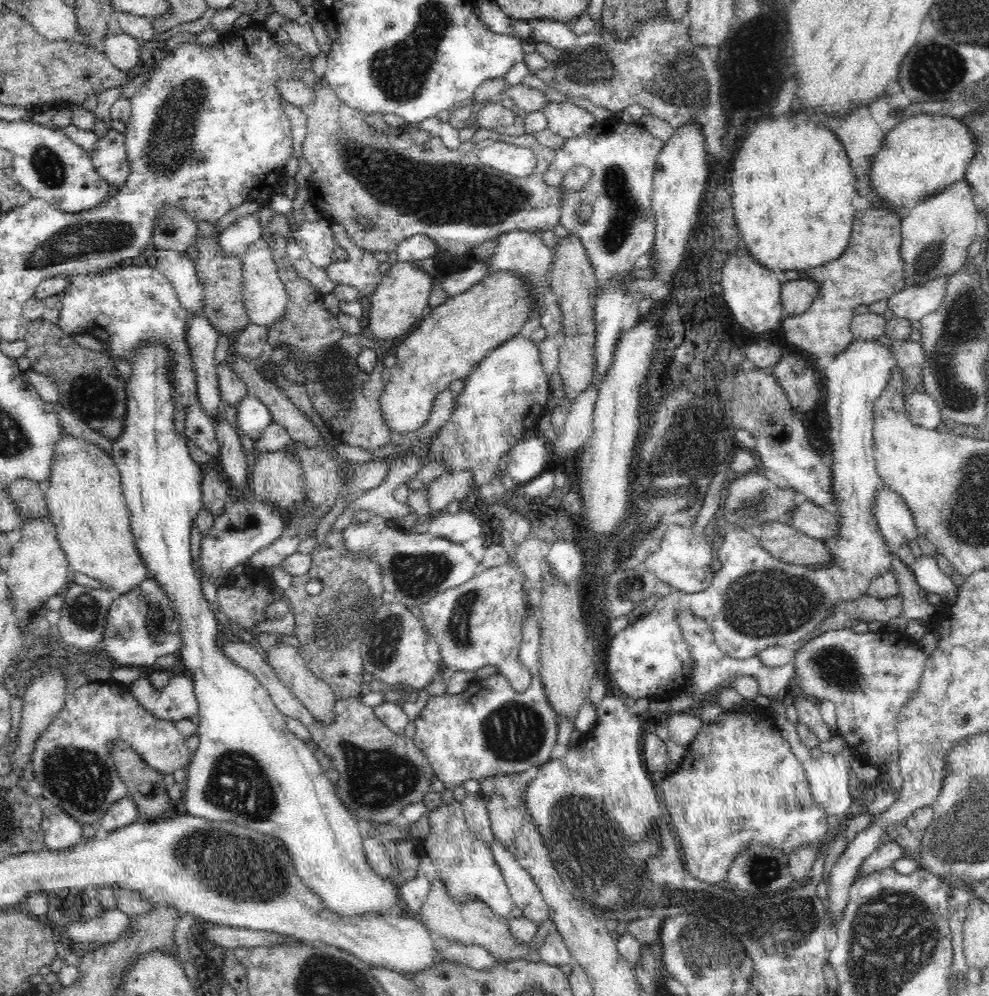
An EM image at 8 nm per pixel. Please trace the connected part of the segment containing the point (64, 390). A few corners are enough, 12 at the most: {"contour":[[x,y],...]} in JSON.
{"contour":[[28,323],[31,368],[58,404],[108,440],[123,429],[124,379],[106,351],[57,323]]}

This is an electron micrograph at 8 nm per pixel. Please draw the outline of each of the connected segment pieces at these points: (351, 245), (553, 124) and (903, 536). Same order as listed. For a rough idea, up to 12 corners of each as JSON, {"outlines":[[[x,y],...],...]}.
{"outlines":[[[331,222],[348,260],[331,262],[328,278],[372,298],[382,278],[372,252],[358,248],[344,225]],[[552,101],[540,111],[548,128],[565,139],[584,134],[592,113]],[[878,488],[874,517],[892,549],[919,535],[904,498]]]}

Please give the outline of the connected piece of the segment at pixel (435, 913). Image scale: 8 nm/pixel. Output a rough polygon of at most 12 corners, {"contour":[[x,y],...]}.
{"contour":[[434,879],[418,919],[438,940],[481,946],[505,961],[538,950],[476,898],[456,902]]}

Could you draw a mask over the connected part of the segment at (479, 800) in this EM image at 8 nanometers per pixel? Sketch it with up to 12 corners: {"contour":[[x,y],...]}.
{"contour":[[467,792],[465,824],[482,842],[495,840],[484,797]]}

